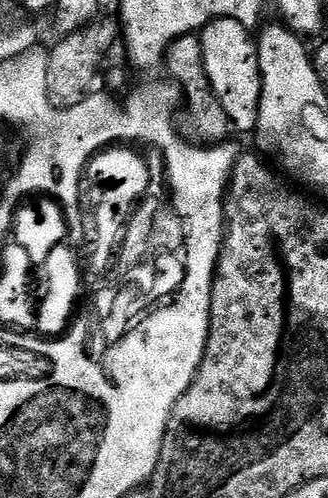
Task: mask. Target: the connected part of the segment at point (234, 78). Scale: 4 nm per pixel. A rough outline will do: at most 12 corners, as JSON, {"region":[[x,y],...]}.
{"region":[[224,16],[200,29],[203,66],[234,129],[256,133],[254,33]]}

